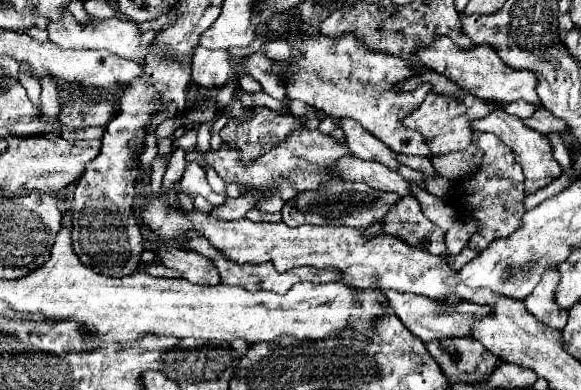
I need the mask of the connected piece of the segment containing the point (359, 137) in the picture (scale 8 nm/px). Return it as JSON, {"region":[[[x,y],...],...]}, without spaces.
{"region":[[[332,117],[332,119],[344,131],[344,143],[354,157],[360,157],[366,161],[372,159],[390,169],[398,167],[394,151],[390,151],[380,139],[370,135],[360,123],[356,123],[356,119],[348,119],[348,117]]]}

